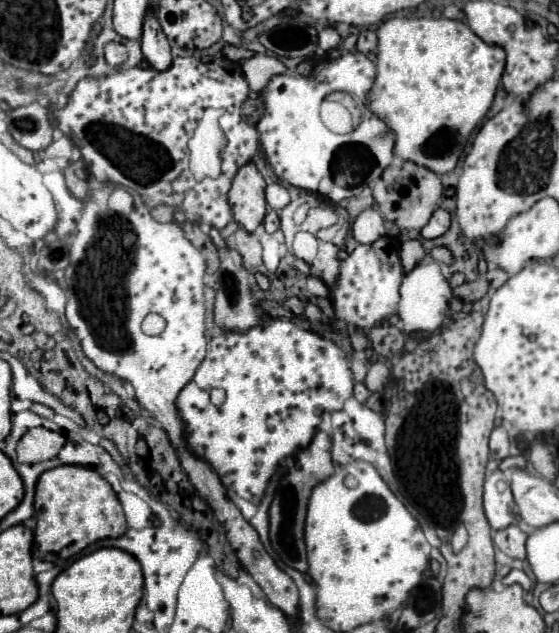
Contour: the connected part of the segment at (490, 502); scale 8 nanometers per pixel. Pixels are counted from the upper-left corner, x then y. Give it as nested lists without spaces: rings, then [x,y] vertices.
[[[495,470],[487,480],[485,480],[485,486],[483,486],[483,508],[485,508],[485,516],[491,524],[493,530],[503,530],[507,526],[511,526],[515,522],[515,514],[511,512],[513,508],[513,494],[511,494],[511,486],[505,478],[505,474],[501,470]]]

